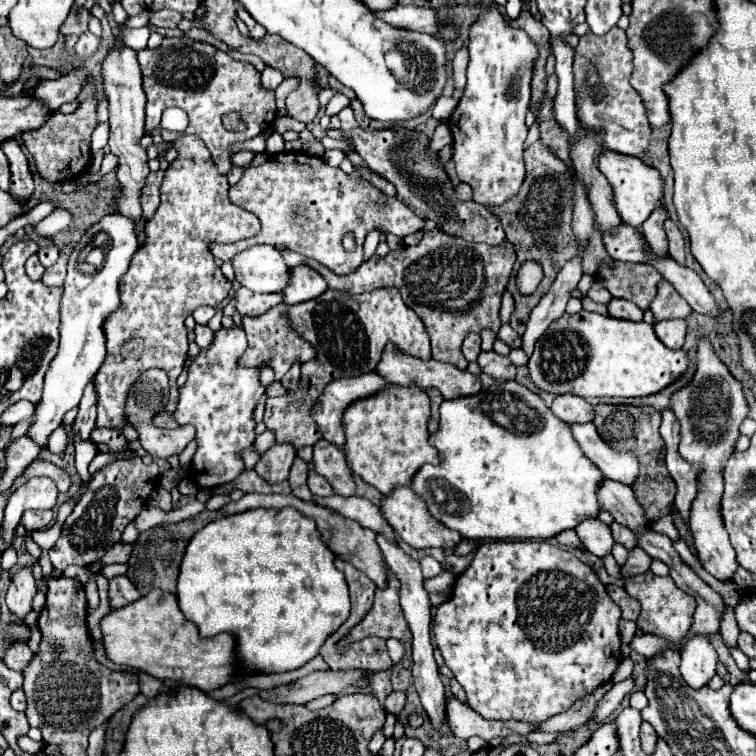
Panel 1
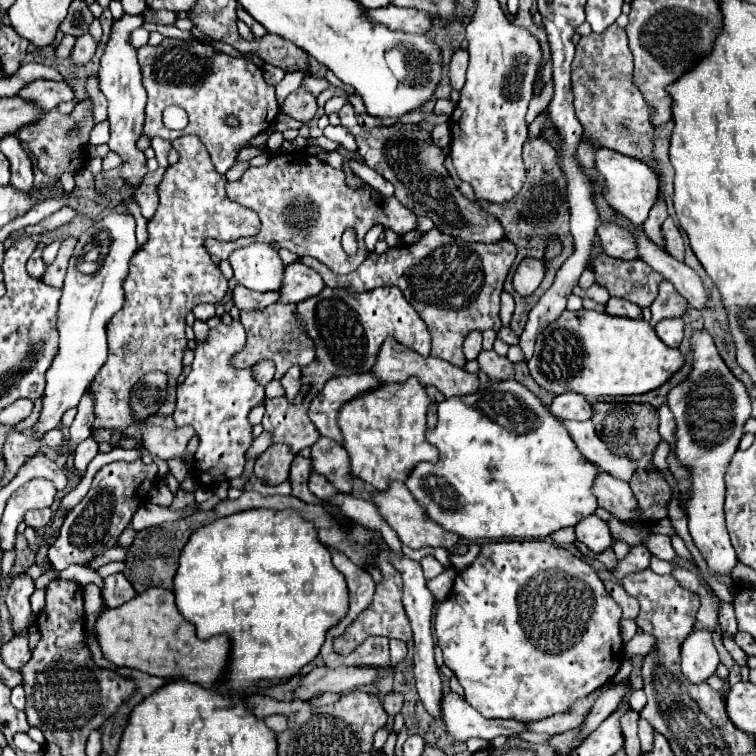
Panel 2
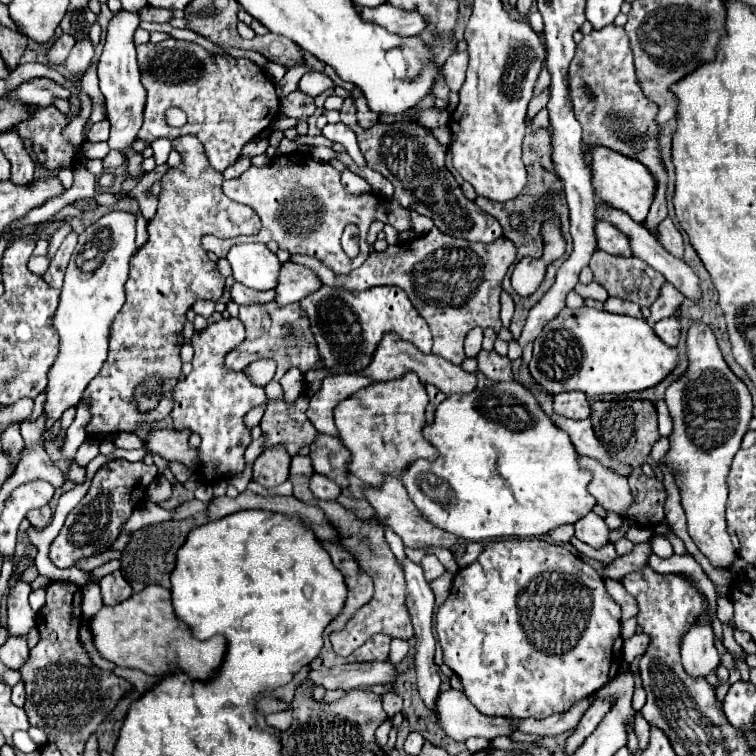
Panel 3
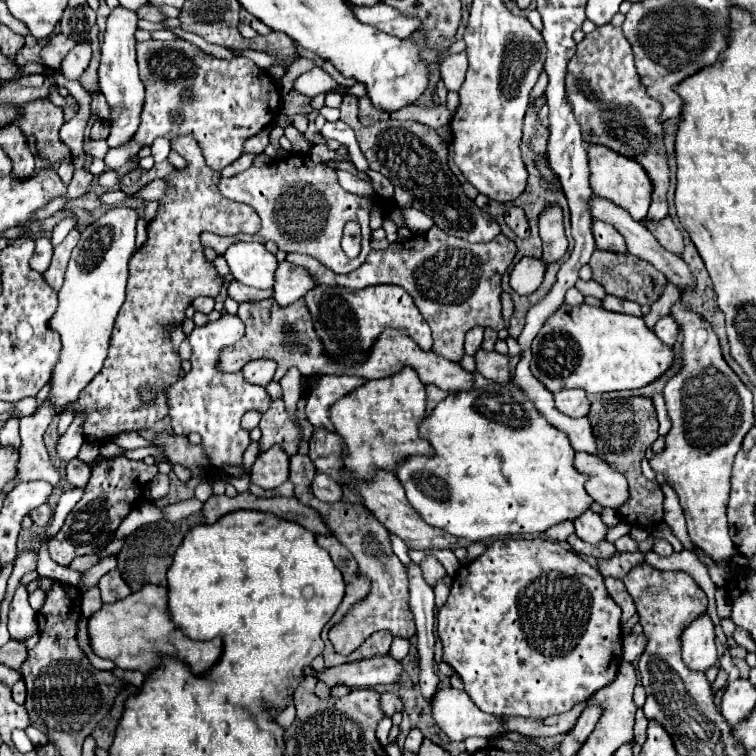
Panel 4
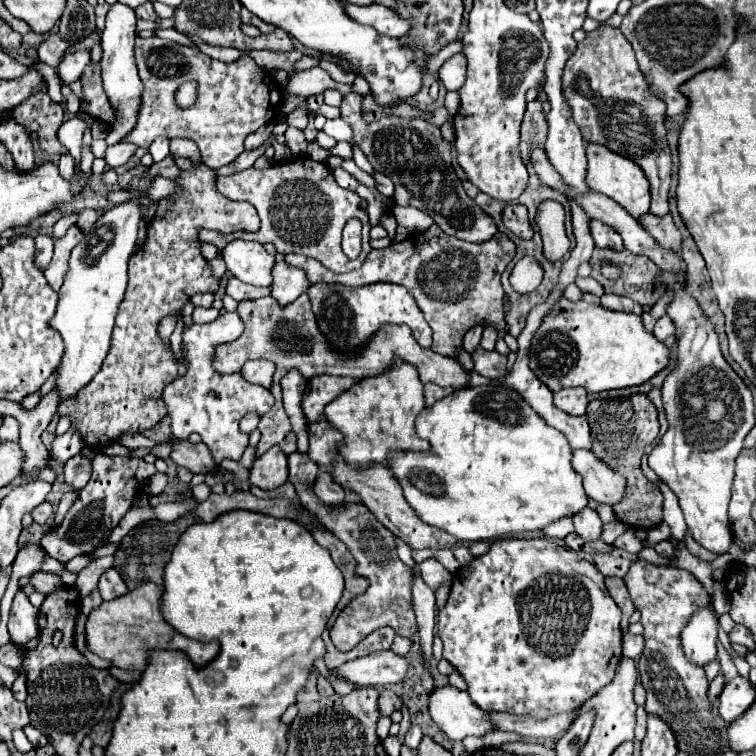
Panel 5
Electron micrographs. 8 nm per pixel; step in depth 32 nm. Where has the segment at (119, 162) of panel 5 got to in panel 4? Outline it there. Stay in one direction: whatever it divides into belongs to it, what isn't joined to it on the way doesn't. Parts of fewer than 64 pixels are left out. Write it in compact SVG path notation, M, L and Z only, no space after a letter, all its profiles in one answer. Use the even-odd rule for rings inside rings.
M128 142L128 144L122 144L120 148L110 148L108 154L104 156L104 162L110 170L118 170L120 166L124 166L132 156L136 156L140 150L138 144L134 142Z

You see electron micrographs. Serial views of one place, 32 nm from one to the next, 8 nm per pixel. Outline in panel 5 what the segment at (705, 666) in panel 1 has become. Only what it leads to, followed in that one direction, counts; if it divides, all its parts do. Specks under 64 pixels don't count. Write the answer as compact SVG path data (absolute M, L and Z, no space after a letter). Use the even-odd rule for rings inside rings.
M704 606L694 612L688 626L682 630L684 652L694 664L704 666L706 662L716 658L718 628L718 614L710 606Z

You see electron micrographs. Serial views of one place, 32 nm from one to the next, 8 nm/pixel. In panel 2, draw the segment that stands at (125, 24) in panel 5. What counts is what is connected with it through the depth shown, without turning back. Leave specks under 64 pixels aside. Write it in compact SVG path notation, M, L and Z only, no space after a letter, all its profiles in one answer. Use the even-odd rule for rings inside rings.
M124 14L122 18L112 22L110 28L110 38L106 42L104 54L100 58L100 90L108 98L108 122L110 122L110 140L108 146L110 150L118 152L124 160L120 176L130 182L130 184L140 184L142 178L146 176L146 156L144 152L136 150L136 140L140 138L142 124L144 124L144 106L146 106L146 92L142 86L142 76L140 76L140 66L136 60L136 48L130 44L130 34L132 30L142 26L142 16L132 16Z

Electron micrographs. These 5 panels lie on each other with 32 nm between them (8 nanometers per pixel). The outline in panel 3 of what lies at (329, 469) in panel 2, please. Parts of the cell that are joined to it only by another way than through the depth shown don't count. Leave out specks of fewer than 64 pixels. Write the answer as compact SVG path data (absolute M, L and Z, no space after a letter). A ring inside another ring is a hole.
M316 434L316 440L310 444L310 460L318 474L328 476L340 488L348 486L346 462L350 458L348 458L348 450L344 448L344 444L338 436Z

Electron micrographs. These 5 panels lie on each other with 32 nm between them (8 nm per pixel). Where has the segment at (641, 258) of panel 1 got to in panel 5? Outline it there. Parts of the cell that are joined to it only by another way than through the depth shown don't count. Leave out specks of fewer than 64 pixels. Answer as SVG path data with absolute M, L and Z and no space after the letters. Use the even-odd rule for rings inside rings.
M590 220L590 232L592 232L592 238L598 248L616 248L616 250L622 248L620 234L614 232L610 226L606 226L604 222Z

